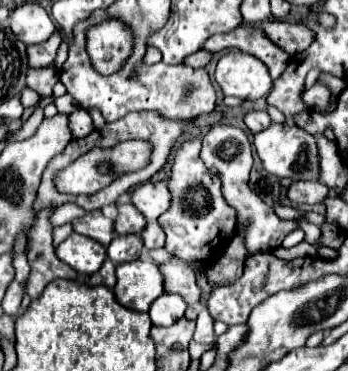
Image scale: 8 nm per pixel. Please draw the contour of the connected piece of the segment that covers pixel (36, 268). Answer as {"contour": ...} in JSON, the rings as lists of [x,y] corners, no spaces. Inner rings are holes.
{"contour":[[[53,208],[41,210],[37,214],[37,222],[33,226],[33,230],[29,232],[29,266],[31,266],[31,274],[27,280],[27,294],[31,298],[39,298],[41,290],[53,282],[55,278],[69,278],[75,280],[77,272],[67,266],[65,262],[61,262],[55,254],[53,248],[53,226],[49,222]]]}

